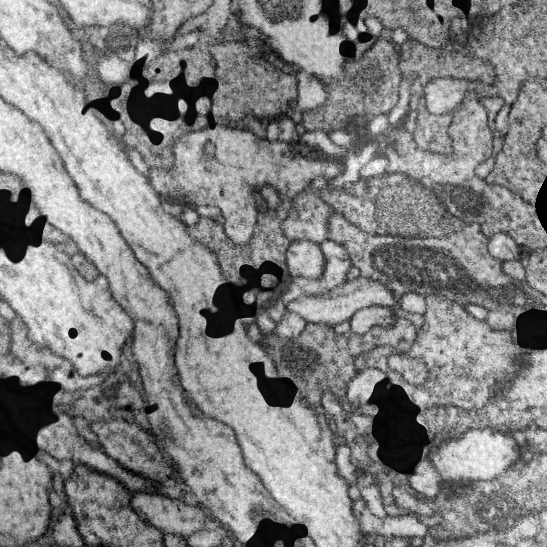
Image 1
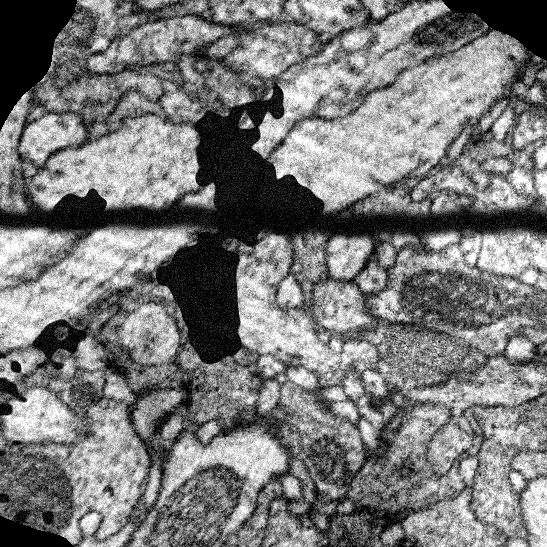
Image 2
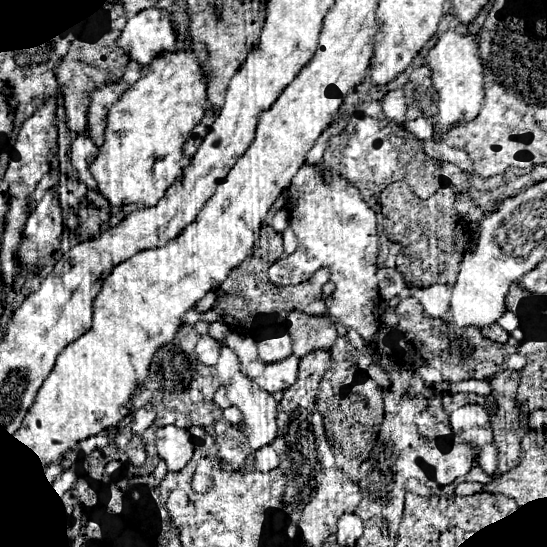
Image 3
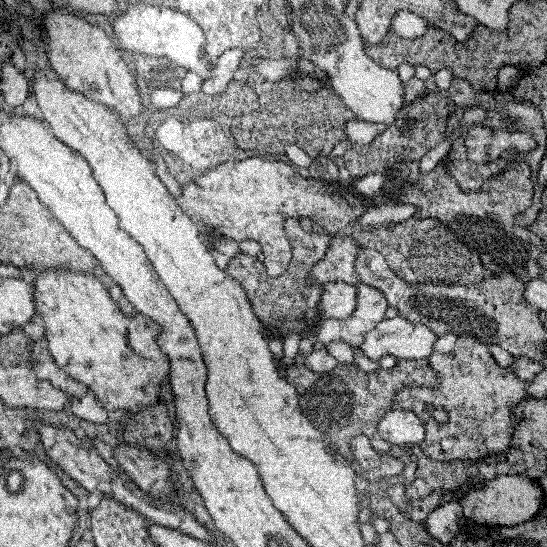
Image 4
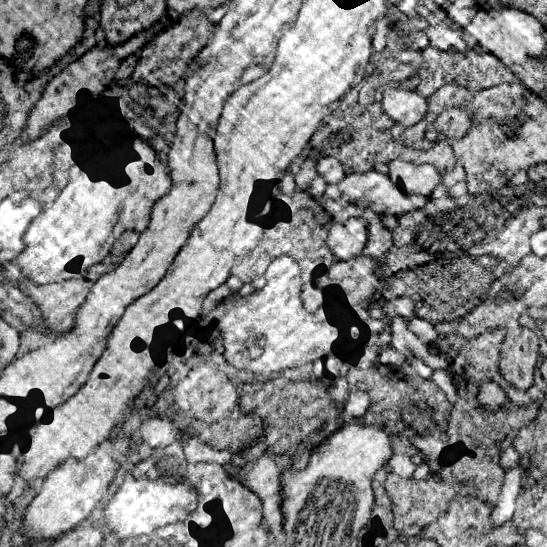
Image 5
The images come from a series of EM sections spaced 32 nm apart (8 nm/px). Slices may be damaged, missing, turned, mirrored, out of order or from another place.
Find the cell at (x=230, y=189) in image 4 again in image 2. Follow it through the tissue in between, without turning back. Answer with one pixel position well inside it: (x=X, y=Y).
(x=259, y=323)

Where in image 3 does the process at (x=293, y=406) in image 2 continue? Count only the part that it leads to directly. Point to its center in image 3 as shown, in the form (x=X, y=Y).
(x=460, y=354)

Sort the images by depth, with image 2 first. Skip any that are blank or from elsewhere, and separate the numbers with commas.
2, 5, 1, 3, 4

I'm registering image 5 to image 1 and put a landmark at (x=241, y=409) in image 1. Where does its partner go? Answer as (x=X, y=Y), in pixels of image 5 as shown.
(x=277, y=91)

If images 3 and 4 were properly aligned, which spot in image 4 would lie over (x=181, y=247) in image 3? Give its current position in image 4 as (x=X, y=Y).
(x=216, y=350)

